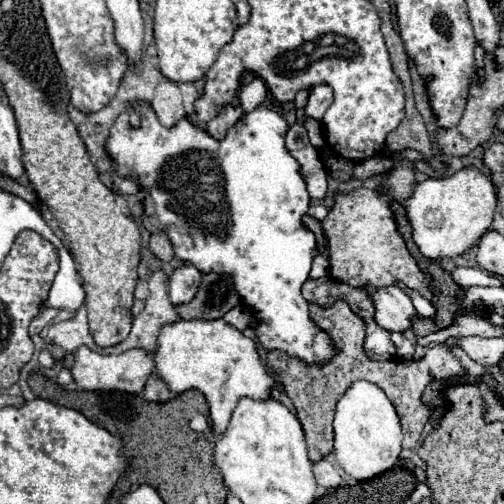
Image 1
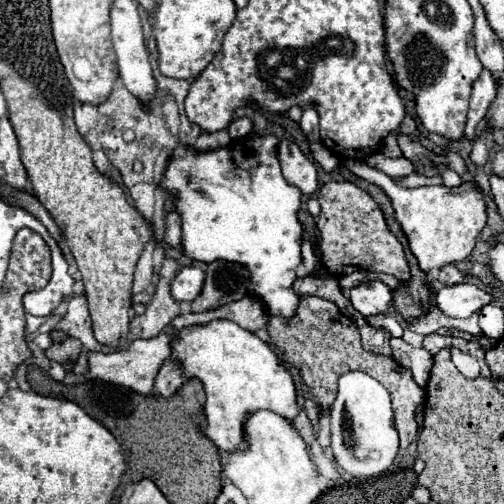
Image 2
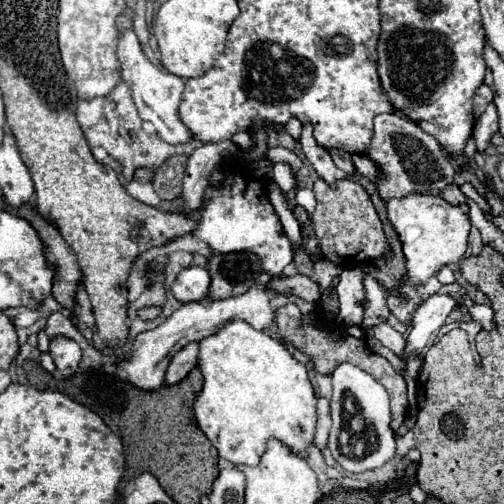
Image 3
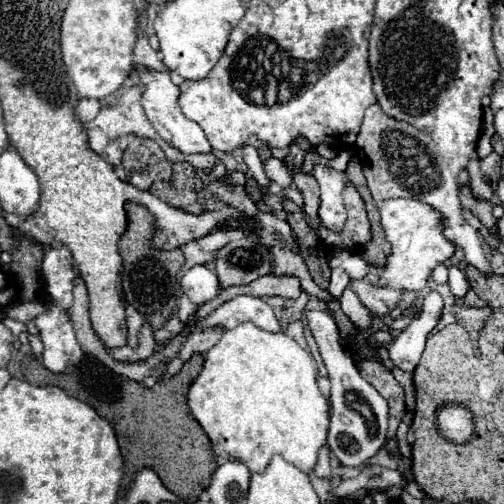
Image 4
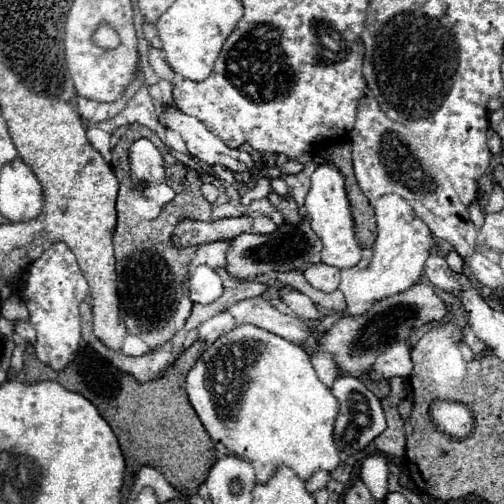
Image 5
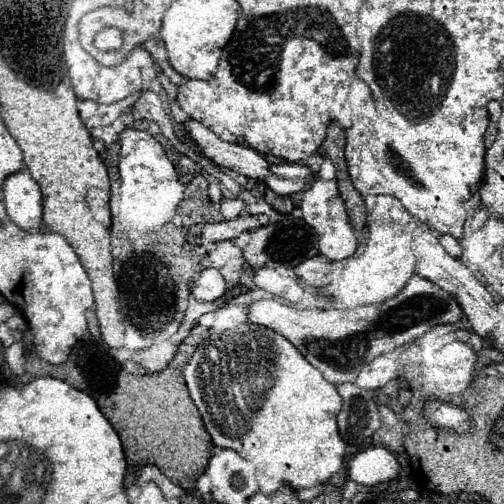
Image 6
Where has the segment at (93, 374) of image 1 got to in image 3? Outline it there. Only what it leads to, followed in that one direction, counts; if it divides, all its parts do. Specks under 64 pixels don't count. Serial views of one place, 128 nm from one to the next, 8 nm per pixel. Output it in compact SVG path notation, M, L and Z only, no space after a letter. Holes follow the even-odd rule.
M261 273L257 278L256 284L246 294L234 296L234 298L228 298L228 300L188 302L188 304L182 304L158 328L138 334L136 340L134 340L134 346L130 350L130 356L124 358L124 360L120 360L120 362L116 362L116 368L118 370L124 370L126 372L126 380L130 384L134 384L136 388L142 388L142 390L158 390L162 386L162 382L164 382L164 372L168 368L168 362L186 344L198 342L198 340L202 340L206 336L212 336L226 322L232 322L232 320L244 320L244 322L248 322L256 330L268 328L274 322L274 312L272 312L270 304L266 304L272 299L271 295L273 294L266 290L266 284L268 284L270 279L269 274Z

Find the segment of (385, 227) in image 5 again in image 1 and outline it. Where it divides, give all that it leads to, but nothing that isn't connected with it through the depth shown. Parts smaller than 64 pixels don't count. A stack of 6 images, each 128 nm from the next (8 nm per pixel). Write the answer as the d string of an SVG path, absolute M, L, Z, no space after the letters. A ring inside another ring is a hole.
M466 166L444 178L426 178L416 186L412 198L406 200L412 238L420 252L428 258L460 256L490 230L496 202L496 186L488 174L480 172L476 166Z

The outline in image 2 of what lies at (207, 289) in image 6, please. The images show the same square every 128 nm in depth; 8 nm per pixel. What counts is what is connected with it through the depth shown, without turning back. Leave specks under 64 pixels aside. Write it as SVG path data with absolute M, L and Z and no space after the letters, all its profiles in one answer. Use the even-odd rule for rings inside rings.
M198 266L180 268L172 280L172 298L176 302L192 302L204 284L204 272Z

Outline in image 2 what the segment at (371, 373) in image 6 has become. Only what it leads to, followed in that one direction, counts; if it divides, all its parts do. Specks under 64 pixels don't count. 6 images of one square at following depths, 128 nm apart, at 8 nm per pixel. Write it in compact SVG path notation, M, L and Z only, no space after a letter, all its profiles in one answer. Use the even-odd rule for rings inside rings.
M474 284L444 286L440 292L436 292L436 306L452 318L470 318L474 312L480 312L492 302L494 294Z

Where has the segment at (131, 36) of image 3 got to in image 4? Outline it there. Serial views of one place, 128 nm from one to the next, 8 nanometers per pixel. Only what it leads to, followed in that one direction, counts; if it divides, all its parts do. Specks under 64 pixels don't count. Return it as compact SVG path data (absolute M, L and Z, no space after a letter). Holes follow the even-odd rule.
M136 64L134 70L138 72L140 76L140 82L144 86L144 92L142 92L142 108L144 108L144 114L146 118L150 120L150 124L156 128L156 132L166 140L166 142L172 142L174 148L178 148L180 152L184 154L194 154L194 152L212 152L210 150L210 144L202 132L202 128L184 118L184 114L180 112L180 106L178 106L178 96L180 96L180 88L172 82L170 78L170 72L158 72L158 70L150 70L142 64Z

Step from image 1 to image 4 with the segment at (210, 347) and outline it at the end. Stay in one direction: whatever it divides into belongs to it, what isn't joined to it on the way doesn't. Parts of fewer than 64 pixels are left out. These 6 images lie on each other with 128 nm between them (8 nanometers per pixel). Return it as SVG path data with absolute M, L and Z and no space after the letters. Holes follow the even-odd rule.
M242 322L236 328L226 330L222 334L220 342L204 354L204 368L202 368L200 376L196 378L196 382L190 386L190 392L188 392L188 406L190 406L192 416L198 420L198 424L208 434L216 456L222 456L226 460L238 460L238 462L246 464L250 472L264 472L264 468L268 466L268 462L270 462L270 458L274 454L284 456L284 460L292 462L296 468L300 468L304 472L312 472L314 466L316 466L318 450L320 450L320 446L326 444L326 432L328 432L328 422L330 422L330 406L328 406L328 400L318 390L318 384L316 384L316 362L314 362L314 358L310 356L310 352L306 352L304 348L300 348L284 332L266 332L266 330L260 330L258 326L254 326L252 322Z

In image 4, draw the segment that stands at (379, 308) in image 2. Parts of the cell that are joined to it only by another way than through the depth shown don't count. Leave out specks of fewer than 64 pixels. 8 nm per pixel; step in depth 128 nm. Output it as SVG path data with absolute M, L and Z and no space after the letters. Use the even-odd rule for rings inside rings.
M334 268L334 270L332 270L332 278L330 278L330 288L328 288L328 292L330 292L334 298L340 298L342 292L344 292L344 288L348 288L348 284L350 284L350 276L348 276L342 268Z

